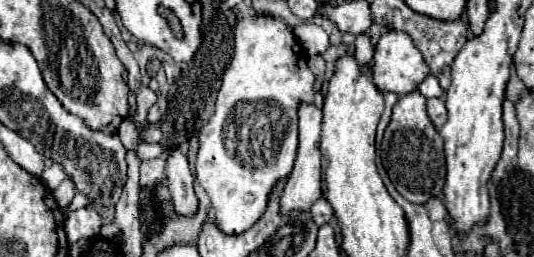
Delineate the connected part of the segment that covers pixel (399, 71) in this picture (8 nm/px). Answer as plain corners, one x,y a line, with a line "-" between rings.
388,31
386,35
380,37
380,41
374,47
374,57
372,57
372,81
380,91
406,95
406,93
412,93
424,77
428,77
428,65
424,65
424,57
414,47
408,33

